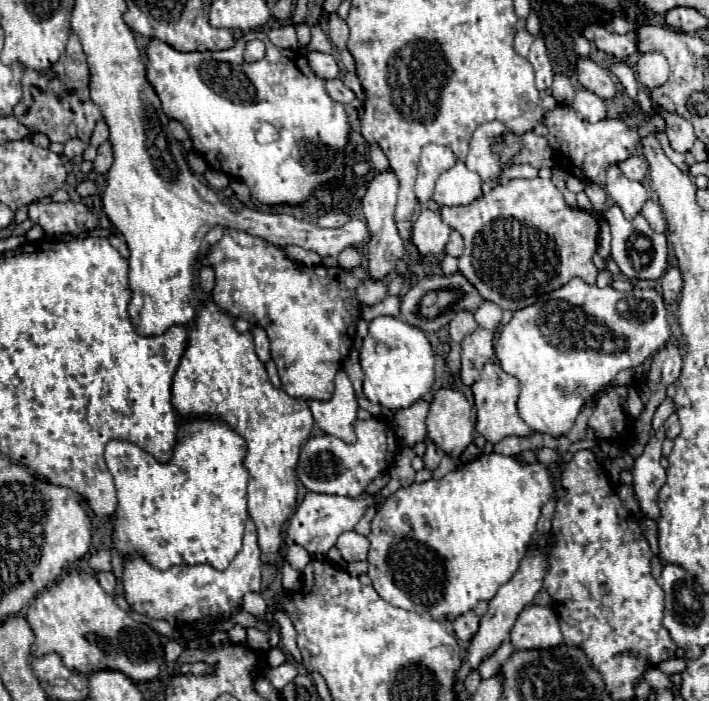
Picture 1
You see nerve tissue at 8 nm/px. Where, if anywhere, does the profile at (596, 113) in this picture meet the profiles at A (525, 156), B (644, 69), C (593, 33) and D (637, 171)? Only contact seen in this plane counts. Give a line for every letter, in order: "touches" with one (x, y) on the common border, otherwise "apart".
A: apart
B: apart
C: apart
D: apart

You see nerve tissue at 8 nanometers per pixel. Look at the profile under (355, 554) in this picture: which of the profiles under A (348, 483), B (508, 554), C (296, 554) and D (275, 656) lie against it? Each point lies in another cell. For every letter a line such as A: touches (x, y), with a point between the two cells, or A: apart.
A: apart
B: touches (369, 547)
C: apart
D: apart

